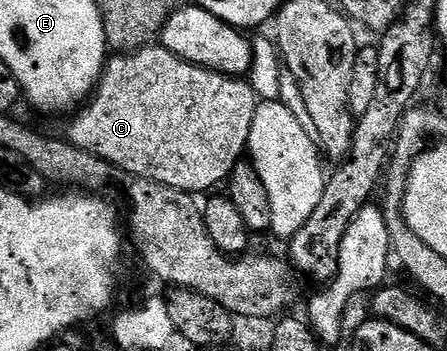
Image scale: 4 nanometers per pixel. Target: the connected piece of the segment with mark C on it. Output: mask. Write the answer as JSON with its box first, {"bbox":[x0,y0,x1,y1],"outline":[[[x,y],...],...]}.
{"bbox":[65,44,244,195],"outline":[[[155,44],[155,46],[143,45],[141,48],[131,49],[129,52],[122,52],[119,58],[114,58],[105,63],[104,77],[97,83],[96,89],[93,91],[90,106],[86,106],[74,119],[67,128],[65,137],[76,148],[80,148],[84,152],[88,152],[92,156],[96,156],[100,160],[104,160],[109,166],[113,166],[115,171],[126,173],[130,178],[143,178],[144,180],[152,180],[156,184],[164,184],[168,188],[176,188],[182,191],[183,195],[202,194],[205,190],[213,188],[217,182],[225,181],[229,177],[232,169],[232,161],[230,162],[230,153],[234,150],[234,145],[239,145],[240,134],[238,138],[238,129],[243,129],[244,114],[242,118],[242,86],[237,82],[237,77],[223,74],[217,70],[206,70],[203,66],[193,66],[191,62],[185,62],[182,58],[177,58],[172,52],[168,52],[165,46]]]}

